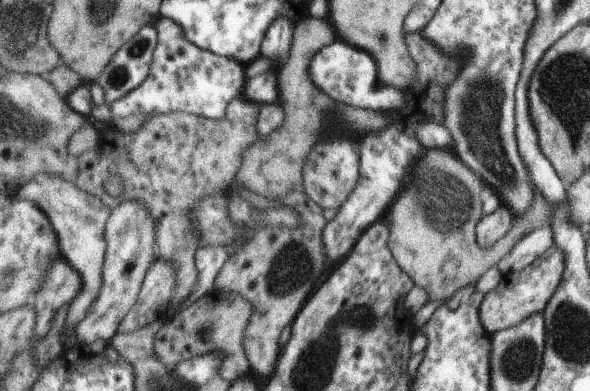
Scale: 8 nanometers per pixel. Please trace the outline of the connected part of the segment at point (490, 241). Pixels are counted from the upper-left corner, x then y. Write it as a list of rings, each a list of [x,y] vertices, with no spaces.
[[[505,203],[486,215],[477,228],[477,243],[483,249],[491,248],[496,241],[506,239],[516,224],[516,214]]]

